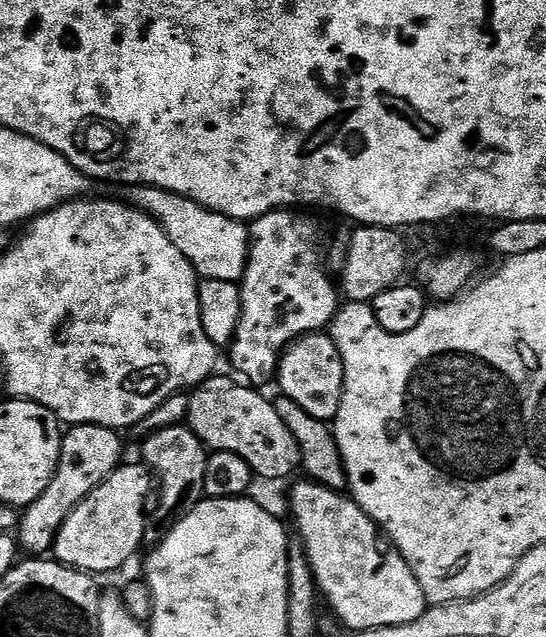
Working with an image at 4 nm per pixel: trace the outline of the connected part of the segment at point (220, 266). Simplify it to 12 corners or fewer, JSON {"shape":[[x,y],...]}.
{"shape":[[154,186],[131,205],[152,215],[199,279],[241,281],[249,229]]}

